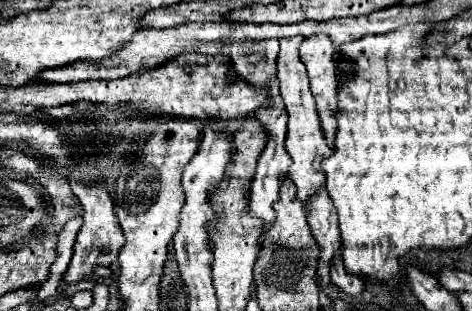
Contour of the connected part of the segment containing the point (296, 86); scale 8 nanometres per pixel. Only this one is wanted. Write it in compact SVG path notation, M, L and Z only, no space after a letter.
M302 36L291 38L281 38L279 57L277 57L277 77L281 83L281 97L285 101L285 109L289 113L289 125L287 125L287 141L285 141L285 149L291 155L291 169L289 169L289 177L297 187L297 197L301 201L307 203L309 195L313 195L323 183L325 183L325 173L315 171L311 167L313 159L320 155L322 158L328 158L333 155L333 151L327 147L321 125L319 125L319 115L315 109L315 97L311 95L309 89L309 79L305 73L305 65L299 56L299 46L304 39Z

